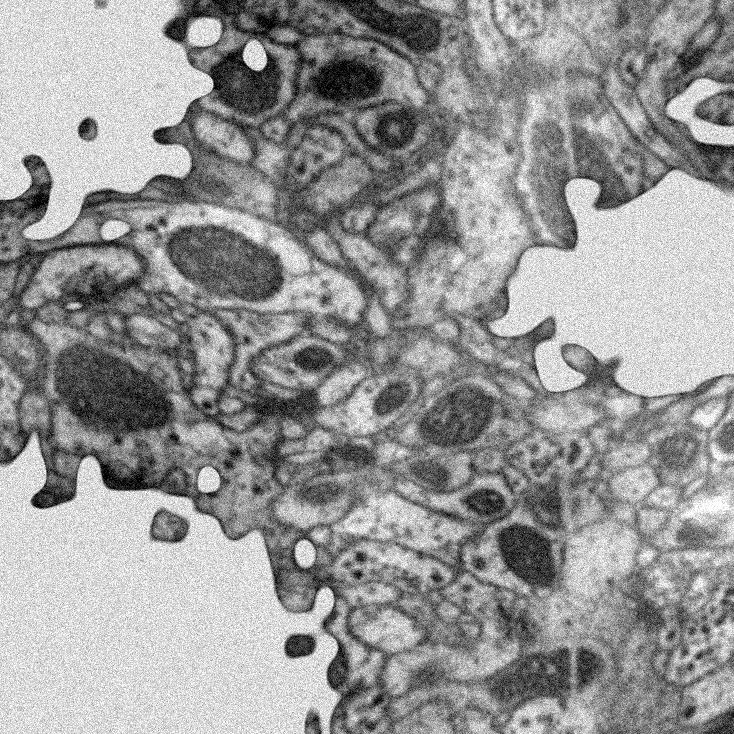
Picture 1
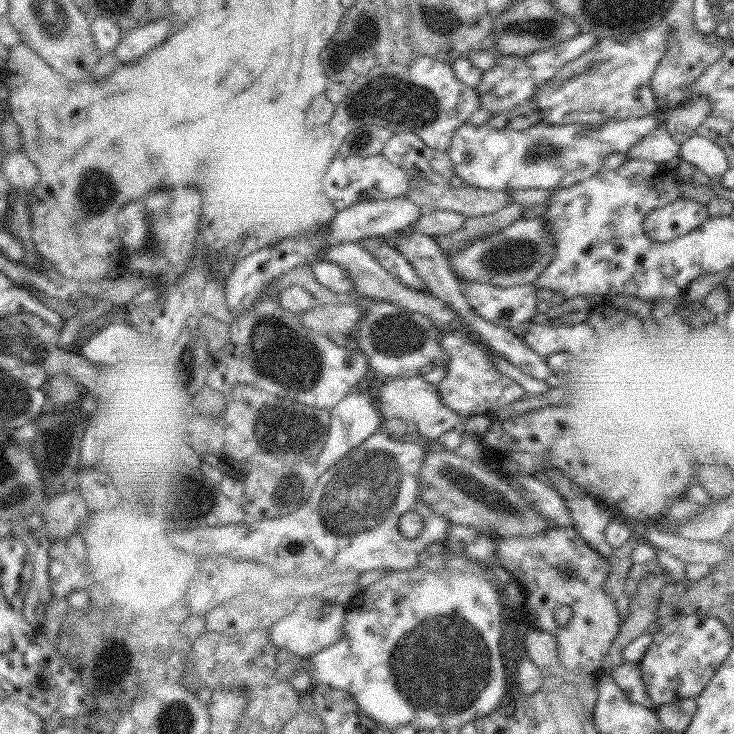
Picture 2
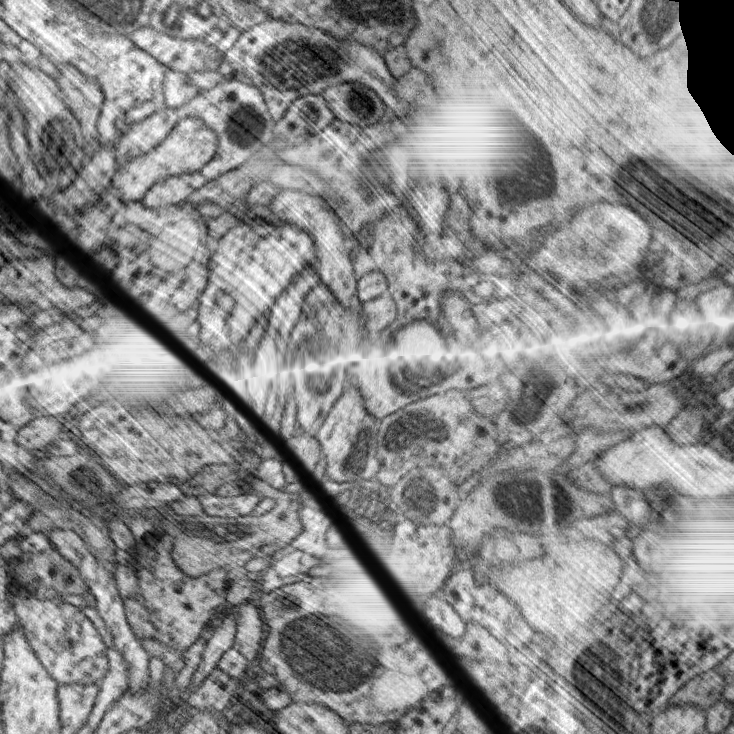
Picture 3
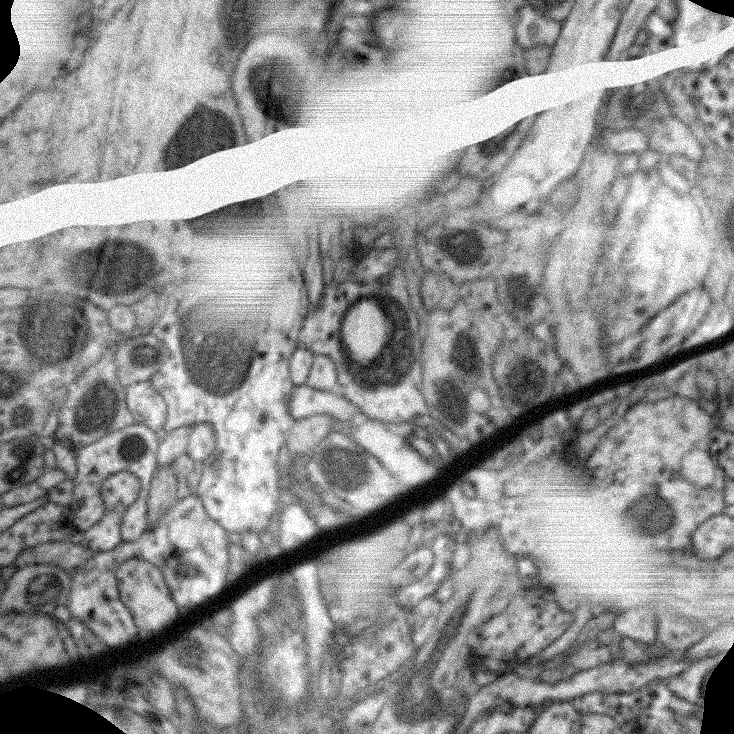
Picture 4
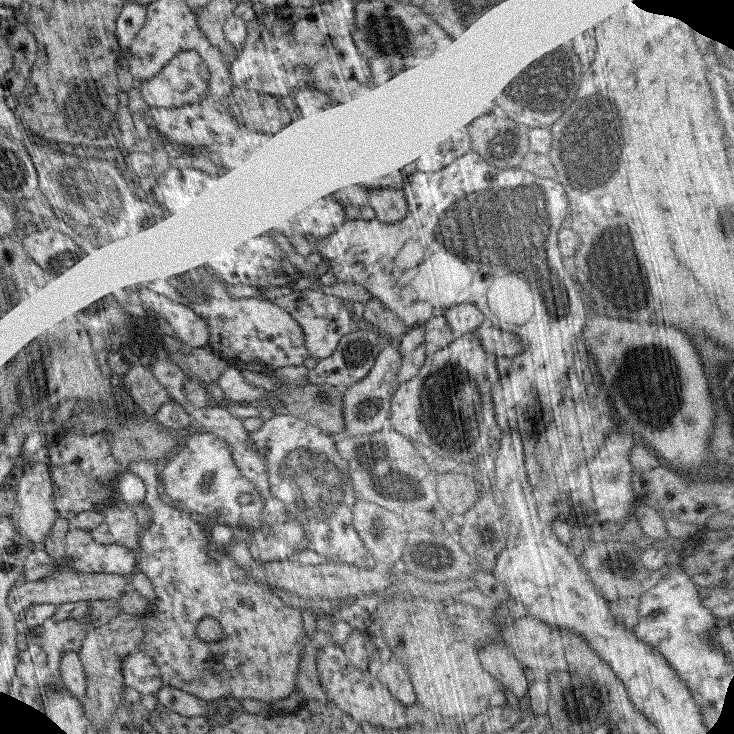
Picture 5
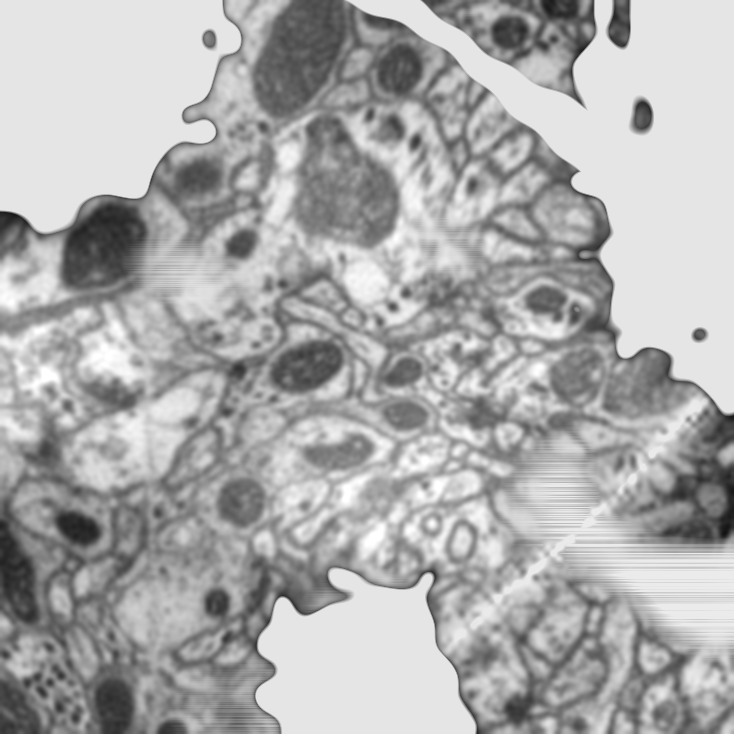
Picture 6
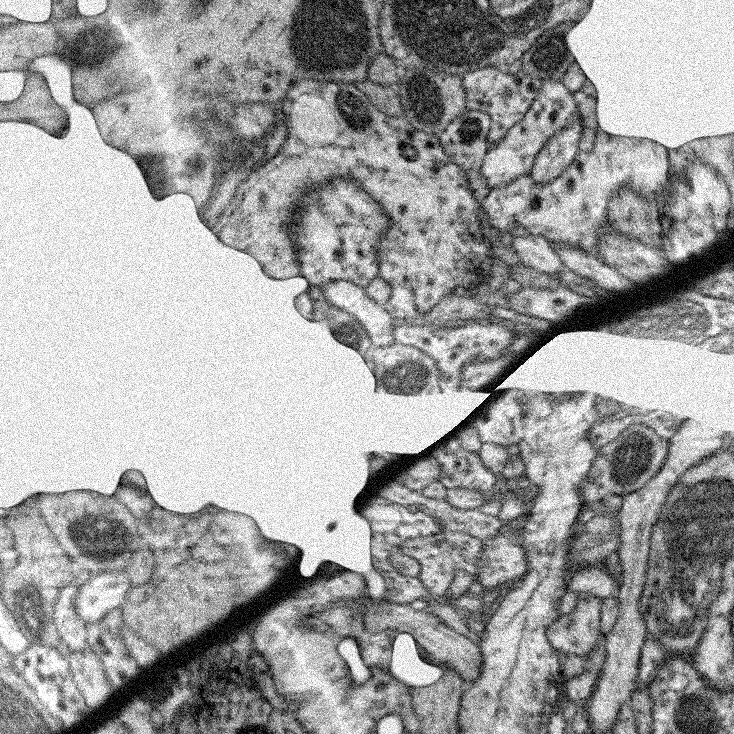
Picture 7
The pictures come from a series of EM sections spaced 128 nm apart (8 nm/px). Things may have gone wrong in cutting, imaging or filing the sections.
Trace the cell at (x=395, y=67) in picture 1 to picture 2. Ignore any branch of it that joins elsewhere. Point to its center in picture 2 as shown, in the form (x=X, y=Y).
(x=426, y=100)

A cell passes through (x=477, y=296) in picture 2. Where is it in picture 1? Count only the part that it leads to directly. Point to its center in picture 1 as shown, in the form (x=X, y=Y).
(x=211, y=339)

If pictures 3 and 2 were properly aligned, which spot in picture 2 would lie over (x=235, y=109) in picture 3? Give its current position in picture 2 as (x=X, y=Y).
(x=480, y=135)

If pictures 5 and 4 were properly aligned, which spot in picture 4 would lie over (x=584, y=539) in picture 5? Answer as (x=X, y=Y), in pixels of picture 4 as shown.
(x=474, y=160)

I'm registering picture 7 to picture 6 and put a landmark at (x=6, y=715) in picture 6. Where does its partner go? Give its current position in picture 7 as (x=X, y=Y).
(x=9, y=720)

